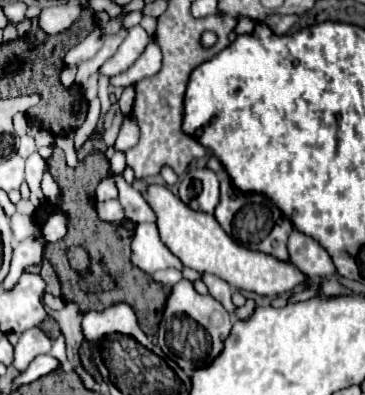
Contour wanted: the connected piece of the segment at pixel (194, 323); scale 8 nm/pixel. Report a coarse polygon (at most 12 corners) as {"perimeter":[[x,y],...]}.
{"perimeter":[[180,280],[162,322],[194,366],[222,352],[232,318]]}

